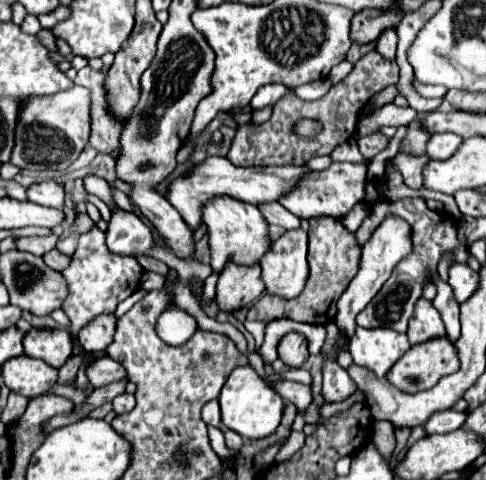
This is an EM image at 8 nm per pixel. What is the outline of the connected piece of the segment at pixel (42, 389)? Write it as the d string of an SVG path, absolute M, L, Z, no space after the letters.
M27 354L15 356L3 364L5 384L9 386L9 390L25 398L35 398L49 392L51 386L57 382L57 376L59 370Z

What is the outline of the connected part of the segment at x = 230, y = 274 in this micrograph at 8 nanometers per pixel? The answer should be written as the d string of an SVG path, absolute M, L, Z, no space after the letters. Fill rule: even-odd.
M229 260L217 280L217 304L221 310L233 312L243 304L255 302L265 292L261 266L243 266Z

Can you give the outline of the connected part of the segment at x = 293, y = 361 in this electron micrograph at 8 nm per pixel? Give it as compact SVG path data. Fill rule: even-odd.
M299 332L285 334L277 346L277 352L279 352L279 360L283 360L283 364L291 368L299 368L309 358L307 340Z

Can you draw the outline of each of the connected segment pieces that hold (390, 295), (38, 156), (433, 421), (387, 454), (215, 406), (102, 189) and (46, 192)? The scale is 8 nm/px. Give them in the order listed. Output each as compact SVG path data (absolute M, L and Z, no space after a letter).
M403 198L397 202L383 202L383 204L375 204L371 206L371 214L367 216L367 220L363 220L363 224L356 231L357 242L363 246L371 237L373 229L379 226L379 222L387 216L387 214L395 214L401 216L403 220L407 220L413 228L413 244L415 244L415 256L405 258L403 262L399 262L393 268L391 278L383 284L383 288L379 290L379 294L367 304L367 308L363 312L357 314L357 326L361 328L391 328L397 332L405 332L407 330L407 322L413 314L413 306L417 302L417 298L423 292L423 284L425 284L425 274L429 280L429 272L437 270L437 262L441 258L441 254L445 250L453 250L455 252L455 262L467 262L467 248L459 246L457 240L457 224L443 212L433 212L427 208L423 198Z
M73 86L51 96L29 96L19 108L11 164L27 170L65 170L89 138L89 90Z
M443 410L443 412L435 412L425 424L423 430L427 434L447 434L457 430L463 422L465 422L467 414L465 412L455 412L455 410Z
M377 420L373 424L373 438L371 438L371 442L379 450L379 454L387 462L391 462L391 456L393 456L393 450L395 450L395 430L393 430L393 424L389 420Z
M211 400L203 406L203 422L219 426L221 424L221 414L219 414L219 402Z
M87 174L87 176L83 178L83 184L85 184L85 190L87 190L87 192L99 196L109 208L115 206L113 198L111 198L111 188L109 188L109 184L107 184L103 178L99 178L99 176L95 176L95 174Z
M45 180L45 182L37 182L27 186L27 200L41 204L41 206L53 206L53 208L63 208L63 200L65 200L65 190L61 184L53 182L53 180Z

